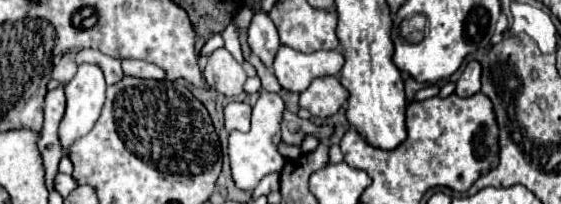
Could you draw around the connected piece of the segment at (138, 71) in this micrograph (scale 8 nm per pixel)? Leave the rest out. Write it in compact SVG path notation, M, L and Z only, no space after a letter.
M126 59L122 61L122 69L126 75L130 77L142 77L142 79L156 79L162 81L164 79L164 71L158 65L146 63L146 61L134 61L134 59Z

